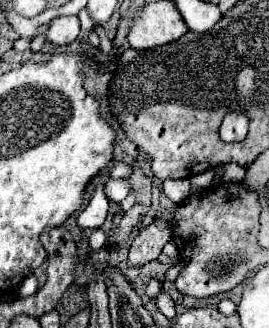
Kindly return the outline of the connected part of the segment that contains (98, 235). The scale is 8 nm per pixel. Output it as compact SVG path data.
M97 229L88 238L88 249L89 252L95 252L105 246L107 242L106 234L101 230Z

